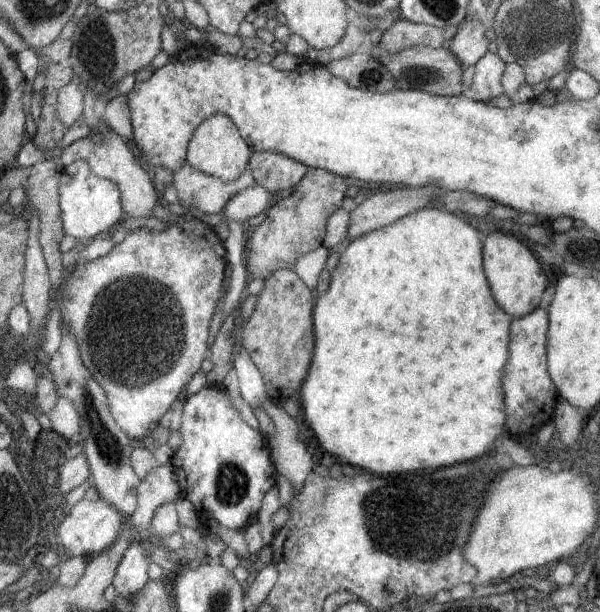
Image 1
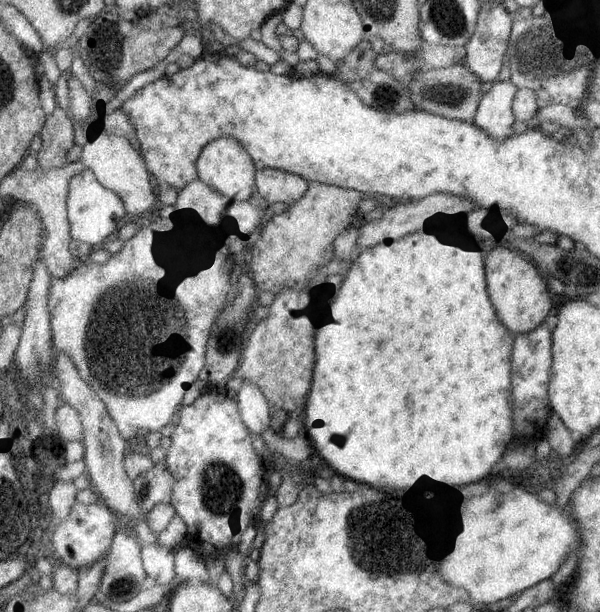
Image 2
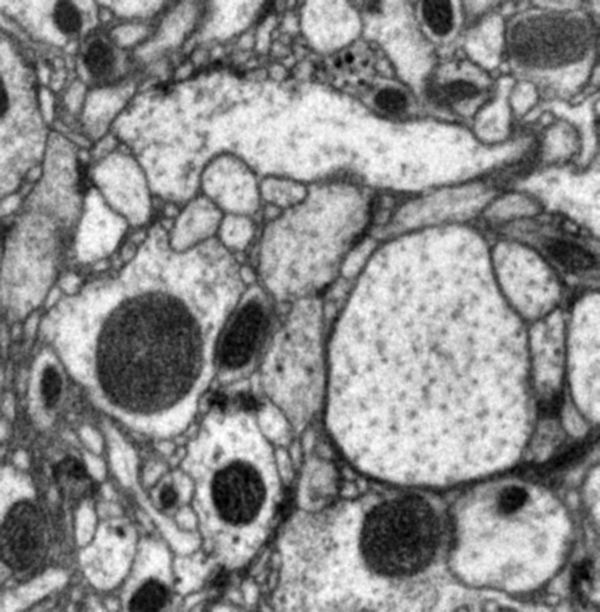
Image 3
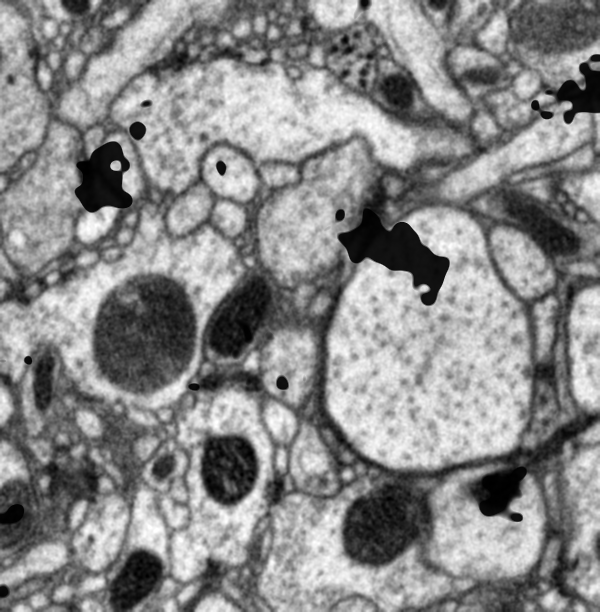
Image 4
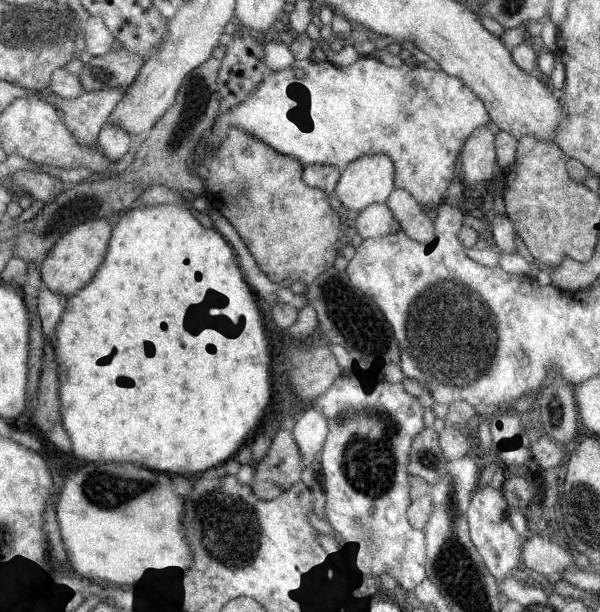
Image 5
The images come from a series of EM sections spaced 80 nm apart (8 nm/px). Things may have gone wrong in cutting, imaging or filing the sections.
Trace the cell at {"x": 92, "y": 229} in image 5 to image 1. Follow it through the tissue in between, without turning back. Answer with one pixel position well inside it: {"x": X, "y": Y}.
{"x": 517, "y": 283}

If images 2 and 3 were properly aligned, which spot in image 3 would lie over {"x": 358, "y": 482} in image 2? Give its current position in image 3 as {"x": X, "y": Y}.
{"x": 376, "y": 482}

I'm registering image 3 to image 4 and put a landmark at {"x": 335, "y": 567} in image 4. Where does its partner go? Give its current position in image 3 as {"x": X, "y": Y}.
{"x": 347, "y": 584}

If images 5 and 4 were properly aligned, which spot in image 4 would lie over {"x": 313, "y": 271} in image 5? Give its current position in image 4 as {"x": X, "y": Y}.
{"x": 286, "y": 271}

